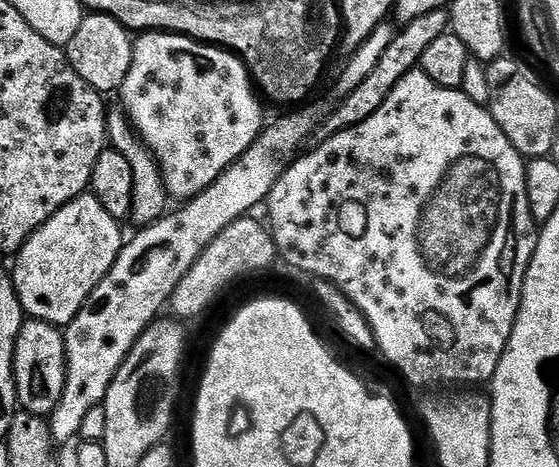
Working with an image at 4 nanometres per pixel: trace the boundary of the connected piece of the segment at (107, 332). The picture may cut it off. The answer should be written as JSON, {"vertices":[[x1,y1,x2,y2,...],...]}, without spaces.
{"vertices":[[389,22,379,25,371,38,351,53,345,64,345,73,329,92,329,100,294,107,270,128,269,125,262,127,257,141,206,192,182,203,178,212,170,211,153,224,144,225,130,240,128,237,124,241,109,273,101,279,99,286,95,286,95,290,91,290,79,314,64,329,65,385,53,415,48,417,54,445,61,446,73,439,76,441,83,418,87,418,91,410,104,405,107,390,131,346,135,346,146,328,162,315,161,307,172,301,179,282,183,282,187,270,195,266,203,250,207,250,207,246,211,246,211,242,215,242,215,238,223,234,231,222,246,219,252,208,260,204,262,207,268,201,282,173,280,167,269,168,269,163,272,160,288,161,294,154,300,153,306,147,304,144,316,137,317,128,337,109,337,105,343,103,370,76,371,70,375,70,379,58,383,58,383,50,387,50,393,41,395,28,391,25]]}

